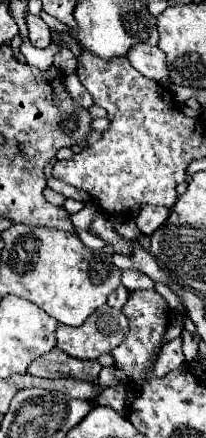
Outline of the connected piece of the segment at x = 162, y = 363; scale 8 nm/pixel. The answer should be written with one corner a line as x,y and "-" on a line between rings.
176,338
172,342
168,342
166,346
162,346
160,356
154,364
154,376
156,378
164,378
168,372
180,368
184,364
184,354
182,354
182,340

